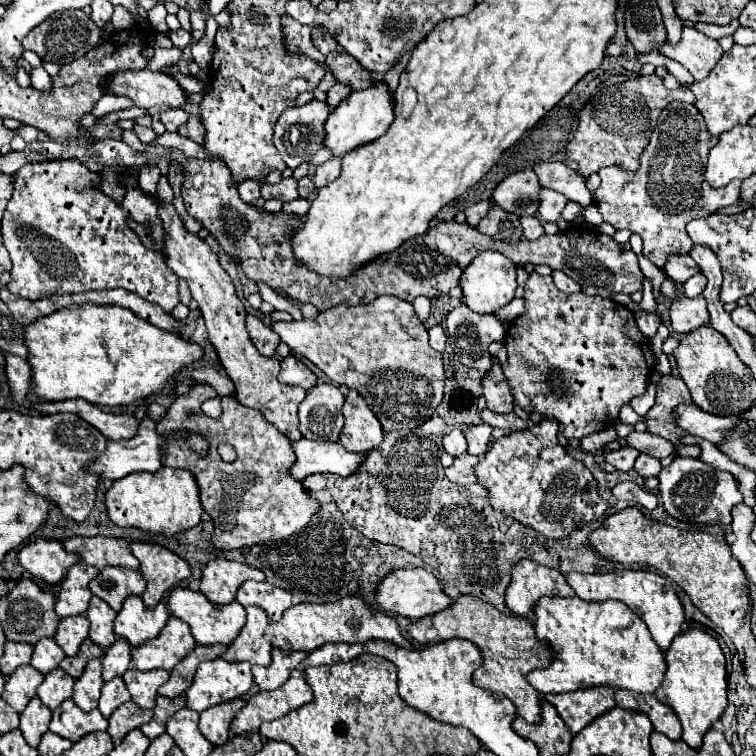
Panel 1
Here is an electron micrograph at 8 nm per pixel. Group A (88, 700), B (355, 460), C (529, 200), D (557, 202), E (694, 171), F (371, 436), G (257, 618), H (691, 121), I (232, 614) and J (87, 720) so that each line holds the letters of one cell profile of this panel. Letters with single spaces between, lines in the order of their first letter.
A
B
C
D
E H
F
G
I
J

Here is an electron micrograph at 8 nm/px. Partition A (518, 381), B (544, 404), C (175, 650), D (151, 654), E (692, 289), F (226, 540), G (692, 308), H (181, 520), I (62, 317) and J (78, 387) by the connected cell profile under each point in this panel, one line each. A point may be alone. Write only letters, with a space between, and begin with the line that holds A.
A B
C D
E
F
G
H
I J

